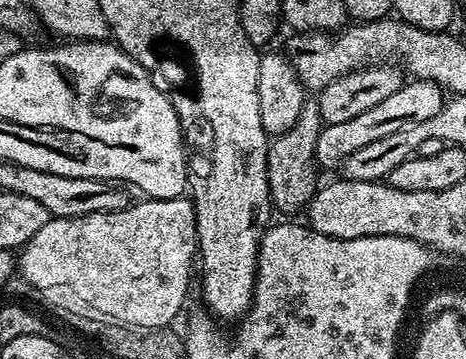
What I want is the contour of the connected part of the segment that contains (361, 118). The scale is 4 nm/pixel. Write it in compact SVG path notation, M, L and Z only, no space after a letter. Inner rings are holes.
M420 80L406 81L399 92L391 92L380 104L367 108L367 112L359 112L352 120L343 120L340 124L322 125L319 140L315 144L315 156L318 167L340 167L341 163L351 156L351 152L359 152L359 148L383 140L383 136L391 136L391 132L399 132L403 128L411 128L411 124L420 124L422 120L431 120L447 101L440 86L434 82Z

